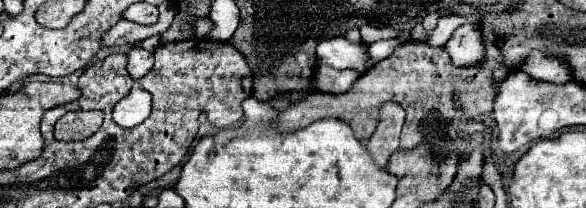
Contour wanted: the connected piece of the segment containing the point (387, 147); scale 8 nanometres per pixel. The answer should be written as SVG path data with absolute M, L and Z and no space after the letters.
M387 103L381 109L379 127L367 141L377 167L387 167L389 157L399 149L399 133L405 121L405 111L397 103Z

